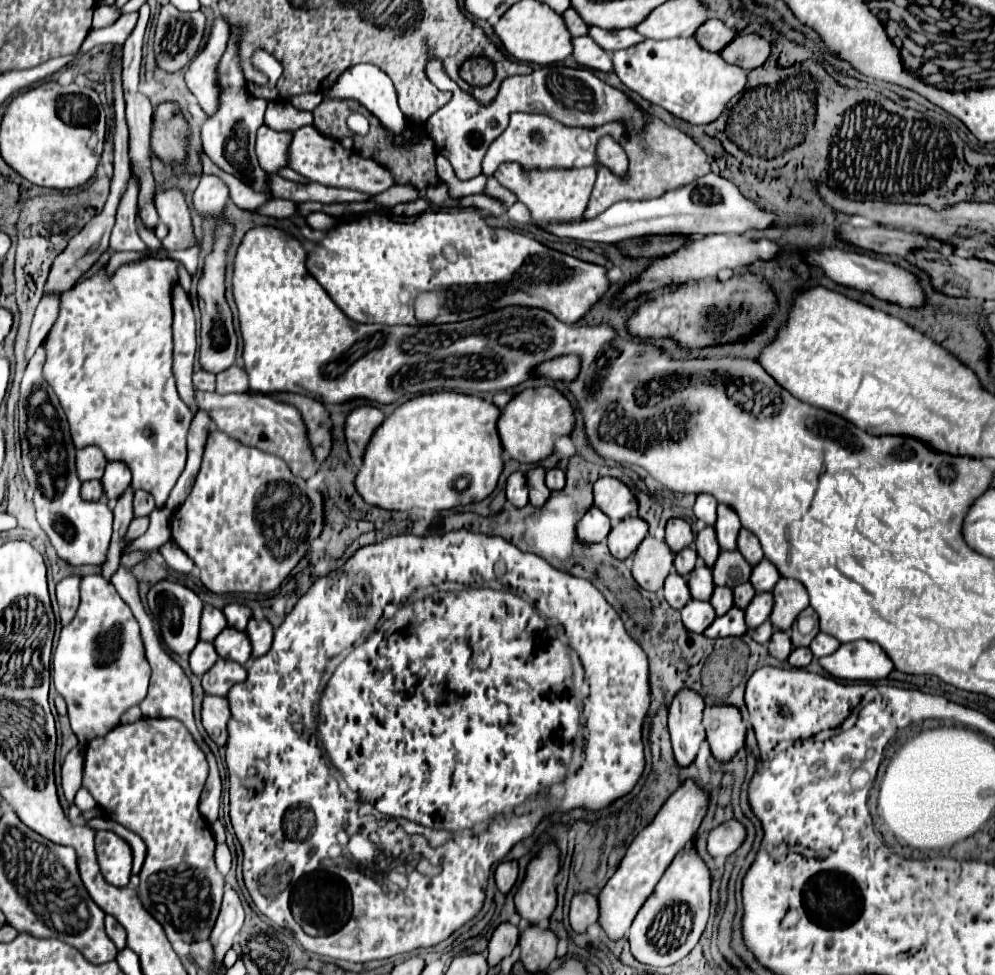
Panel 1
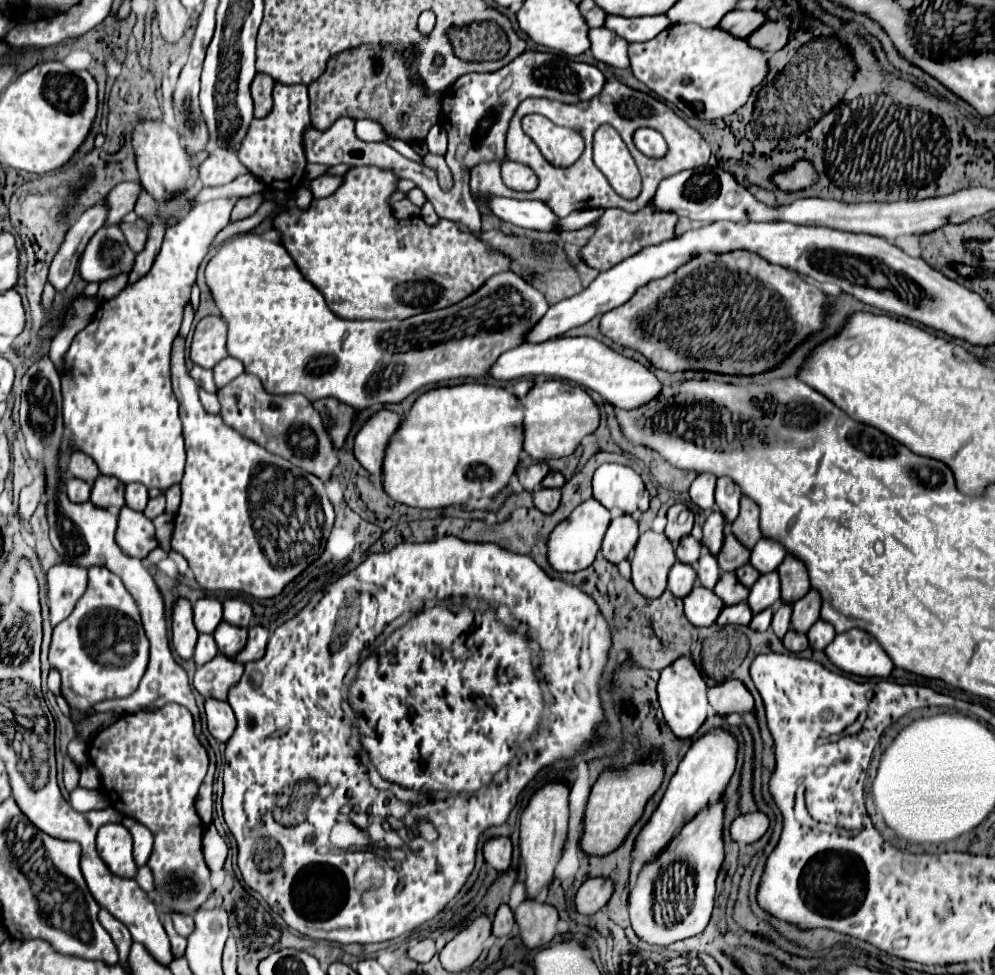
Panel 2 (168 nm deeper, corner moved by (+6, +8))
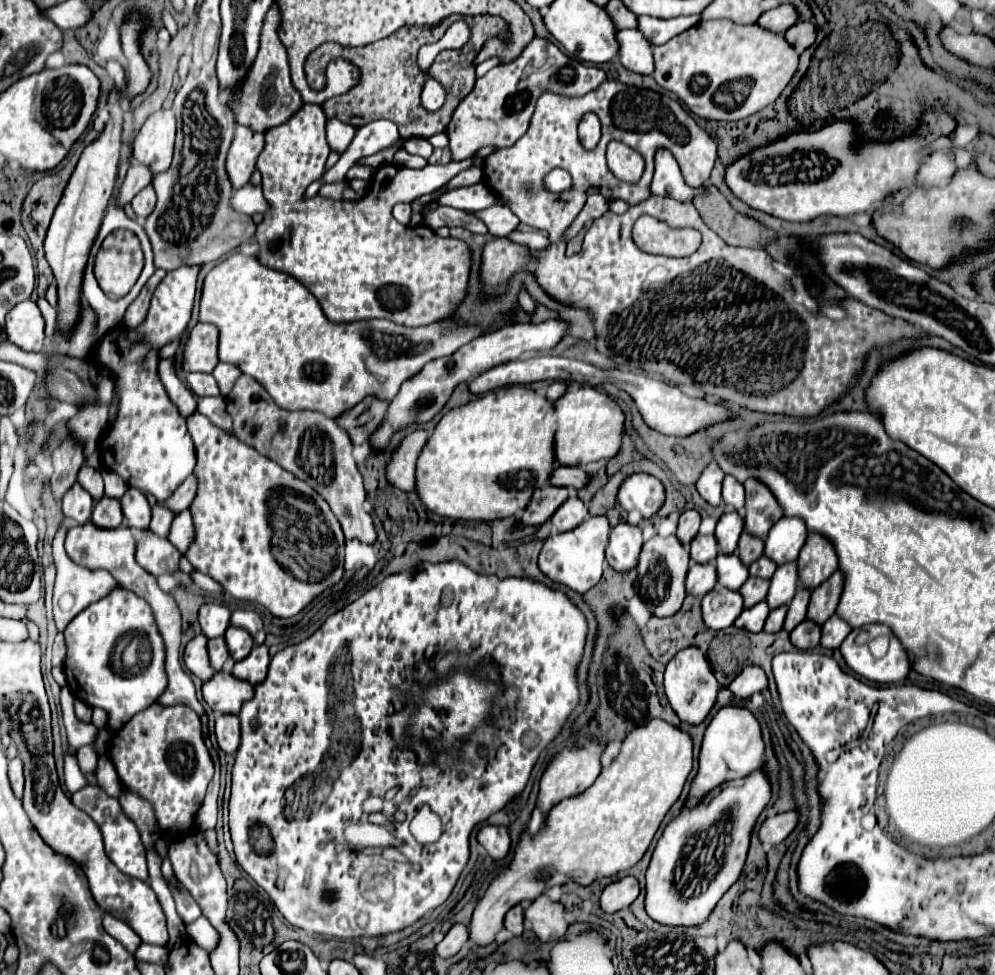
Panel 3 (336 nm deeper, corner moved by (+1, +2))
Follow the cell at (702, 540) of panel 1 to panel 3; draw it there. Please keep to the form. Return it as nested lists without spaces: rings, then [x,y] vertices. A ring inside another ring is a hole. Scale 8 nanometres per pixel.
[[[735,510],[723,514],[719,518],[717,530],[715,530],[715,538],[719,542],[719,548],[727,554],[733,554],[737,550],[741,530],[743,530],[743,518]]]

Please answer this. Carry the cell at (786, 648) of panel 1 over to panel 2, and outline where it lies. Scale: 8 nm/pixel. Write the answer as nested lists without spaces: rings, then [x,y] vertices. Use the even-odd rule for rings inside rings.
[[[780,604],[780,608],[774,612],[772,624],[770,628],[774,630],[774,634],[782,640],[784,634],[790,630],[790,614],[792,614],[792,606],[790,604]]]

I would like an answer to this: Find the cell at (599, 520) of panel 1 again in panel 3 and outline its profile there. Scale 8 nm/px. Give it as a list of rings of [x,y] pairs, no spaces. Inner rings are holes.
[[[589,516],[575,530],[549,536],[539,554],[539,570],[549,580],[563,584],[579,594],[585,594],[589,588],[593,588],[601,580],[609,530],[611,528],[609,528],[609,522],[605,516]]]

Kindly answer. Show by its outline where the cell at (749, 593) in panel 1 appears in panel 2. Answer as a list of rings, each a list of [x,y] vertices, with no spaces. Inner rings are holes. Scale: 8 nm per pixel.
[[[744,564],[742,568],[736,570],[738,582],[740,582],[742,586],[746,586],[746,588],[752,588],[752,584],[758,580],[758,576],[760,576],[760,574],[758,574],[750,564]]]

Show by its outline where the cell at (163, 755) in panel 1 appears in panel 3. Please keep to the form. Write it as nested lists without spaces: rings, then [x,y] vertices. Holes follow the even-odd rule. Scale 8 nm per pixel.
[[[159,702],[133,716],[111,740],[111,760],[123,786],[153,802],[163,832],[179,826],[179,836],[193,830],[193,818],[213,778],[213,760],[201,736],[199,716],[189,706],[161,706]]]

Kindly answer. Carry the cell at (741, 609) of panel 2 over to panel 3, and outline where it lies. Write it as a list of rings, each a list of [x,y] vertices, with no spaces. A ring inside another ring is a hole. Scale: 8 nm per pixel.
[[[763,600],[763,602],[759,602],[757,606],[745,608],[745,610],[741,612],[741,616],[737,618],[735,626],[737,626],[737,628],[745,628],[745,630],[749,630],[749,632],[761,632],[767,616],[769,616],[769,606],[767,606],[767,602]]]

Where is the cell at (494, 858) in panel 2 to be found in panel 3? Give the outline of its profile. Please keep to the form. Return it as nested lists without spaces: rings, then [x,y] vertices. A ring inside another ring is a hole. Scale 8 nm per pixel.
[[[487,824],[477,832],[477,840],[485,846],[485,850],[489,852],[491,858],[501,860],[507,856],[509,848],[511,848],[511,838],[505,826],[495,826],[495,824]]]

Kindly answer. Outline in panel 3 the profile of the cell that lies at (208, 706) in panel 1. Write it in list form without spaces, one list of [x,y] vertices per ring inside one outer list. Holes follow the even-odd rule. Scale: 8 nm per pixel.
[[[233,714],[219,716],[217,722],[215,722],[215,736],[217,736],[219,748],[225,754],[235,754],[237,748],[239,748],[239,738],[241,738],[239,718],[233,716]]]

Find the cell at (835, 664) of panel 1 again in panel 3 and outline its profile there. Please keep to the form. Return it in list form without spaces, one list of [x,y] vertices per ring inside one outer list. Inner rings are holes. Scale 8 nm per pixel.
[[[885,624],[853,628],[851,634],[841,644],[841,654],[843,654],[847,666],[853,672],[861,674],[863,678],[867,678],[871,682],[879,682],[879,684],[901,682],[901,680],[907,678],[907,674],[911,670],[907,650],[899,642],[899,638],[893,634],[893,630],[889,626],[885,626]],[[861,632],[869,634],[869,638],[877,638],[879,634],[889,634],[889,638],[891,638],[889,652],[883,658],[873,658],[871,652],[869,652],[867,642],[865,644],[857,642],[857,636]]]

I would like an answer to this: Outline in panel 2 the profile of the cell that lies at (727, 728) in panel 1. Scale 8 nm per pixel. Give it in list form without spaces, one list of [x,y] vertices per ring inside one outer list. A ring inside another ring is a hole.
[[[730,680],[730,682],[724,682],[724,684],[710,688],[708,702],[712,702],[710,714],[714,714],[714,716],[750,712],[754,706],[752,694],[744,688],[744,684],[740,680],[734,680],[734,682]]]

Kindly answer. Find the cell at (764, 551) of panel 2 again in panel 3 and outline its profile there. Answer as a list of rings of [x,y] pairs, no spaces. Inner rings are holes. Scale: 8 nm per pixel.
[[[783,516],[773,524],[765,538],[765,556],[773,558],[779,566],[797,558],[807,538],[807,526],[801,518]]]

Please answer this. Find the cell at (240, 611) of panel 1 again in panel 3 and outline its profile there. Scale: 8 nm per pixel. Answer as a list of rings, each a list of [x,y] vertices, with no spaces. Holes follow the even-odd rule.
[[[235,610],[231,614],[231,626],[239,626],[239,628],[245,628],[255,644],[263,644],[265,642],[265,630],[263,630],[263,620],[259,618],[257,612],[251,612],[251,610]]]

